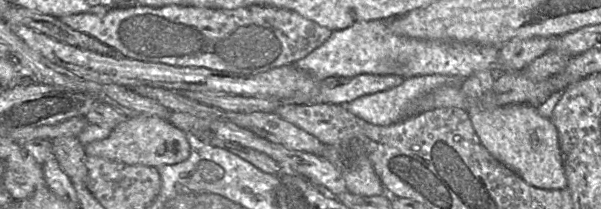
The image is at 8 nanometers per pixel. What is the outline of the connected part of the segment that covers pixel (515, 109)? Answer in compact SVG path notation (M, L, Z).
M494 70L478 71L461 84L468 100L466 112L482 145L529 185L548 190L566 189L558 132L550 119L542 116L535 106L527 104L509 104L492 109L481 105L481 97L492 90L497 74Z

